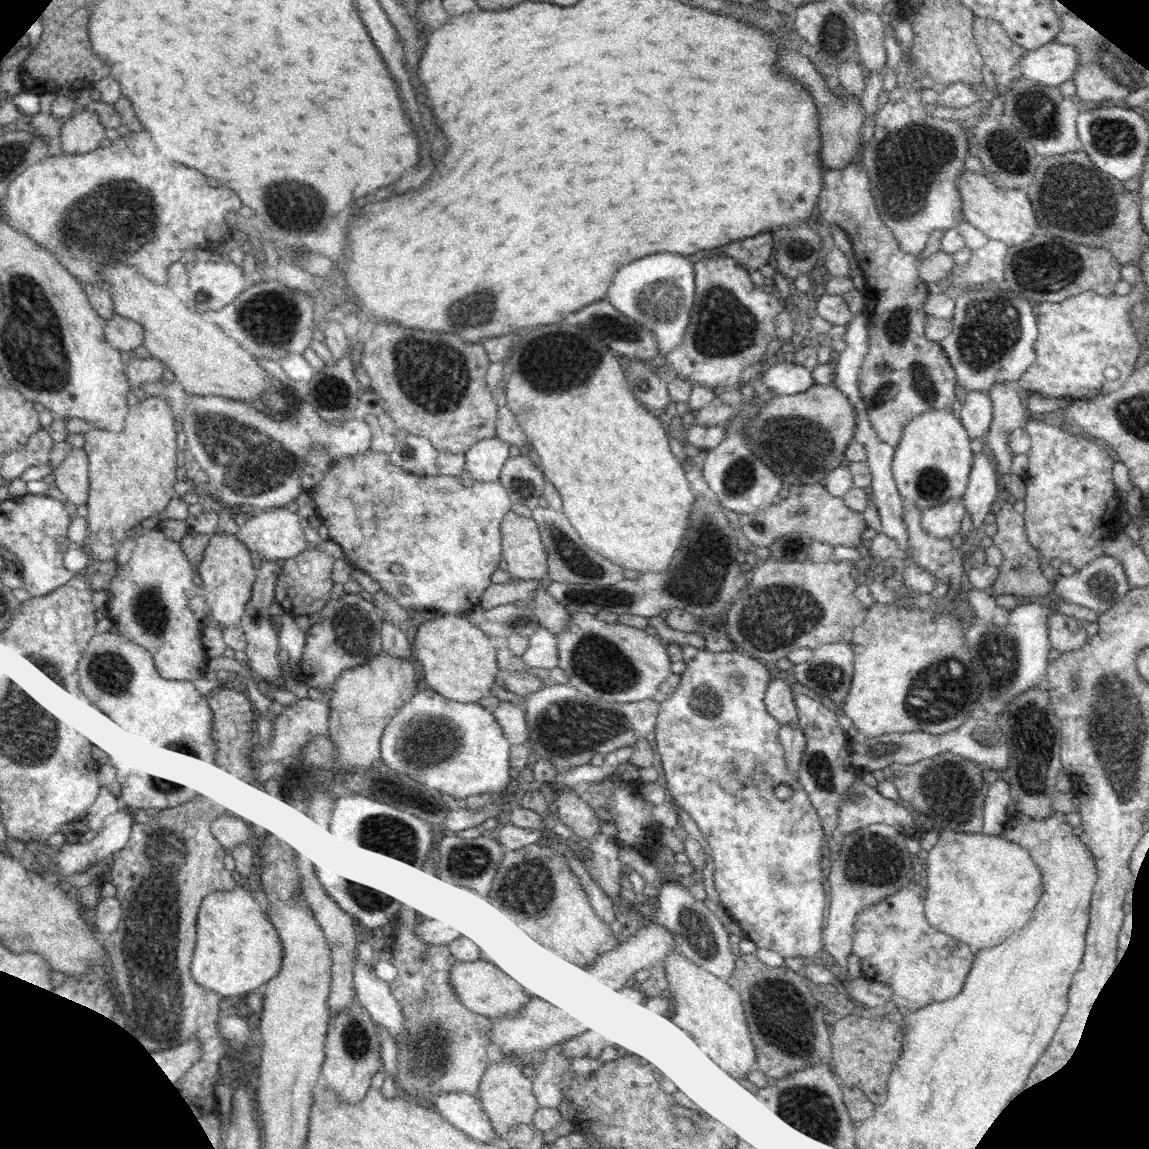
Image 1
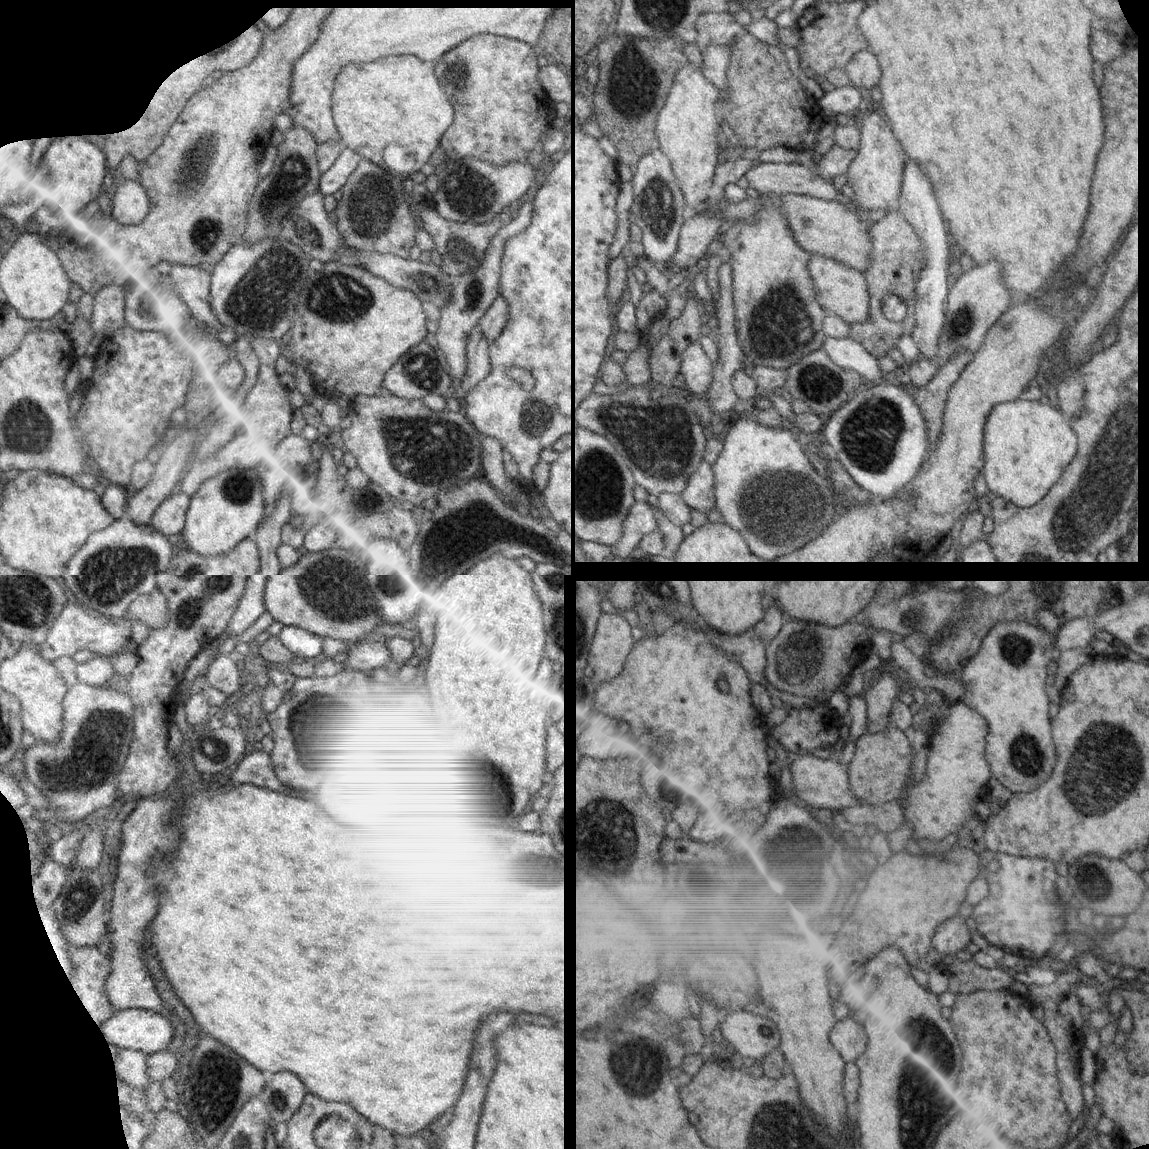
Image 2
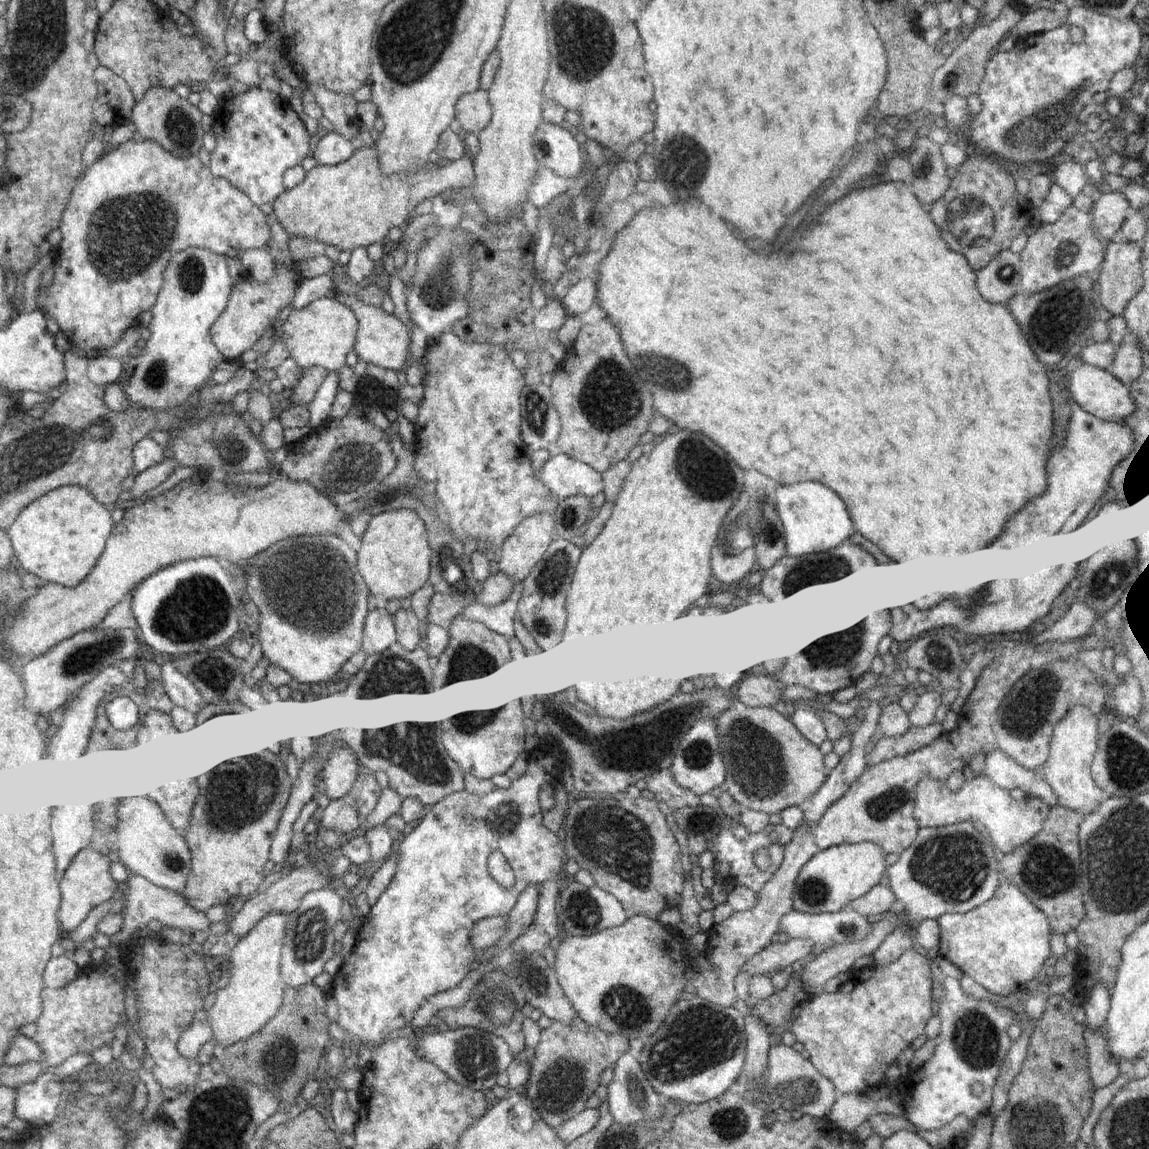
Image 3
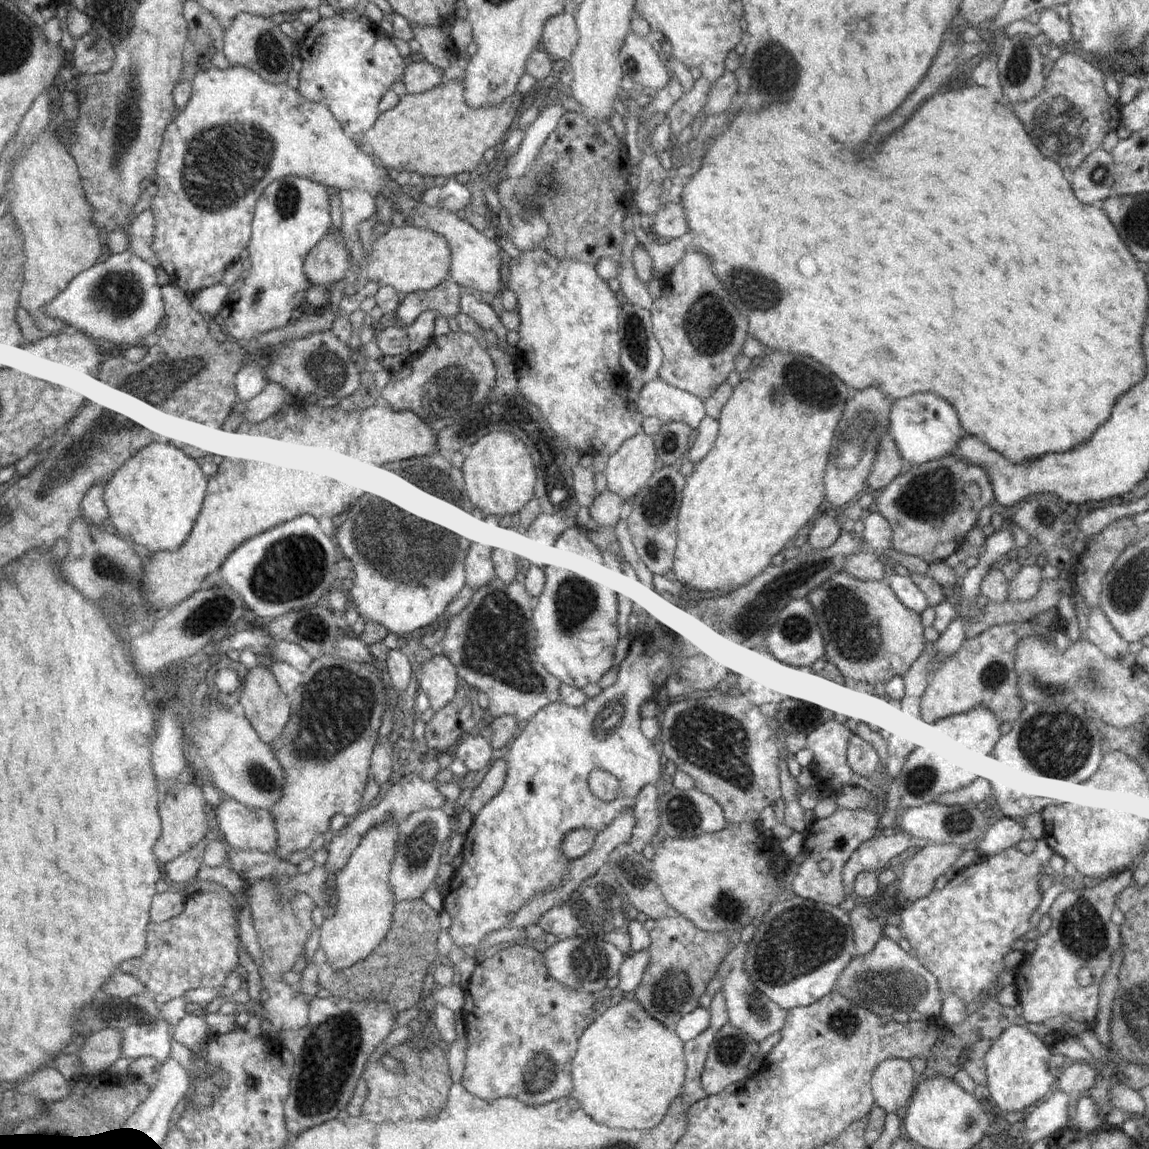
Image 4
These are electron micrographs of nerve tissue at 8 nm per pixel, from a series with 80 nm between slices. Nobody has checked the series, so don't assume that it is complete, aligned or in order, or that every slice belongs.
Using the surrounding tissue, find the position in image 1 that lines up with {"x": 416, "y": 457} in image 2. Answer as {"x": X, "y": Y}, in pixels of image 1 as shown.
{"x": 784, "y": 600}

